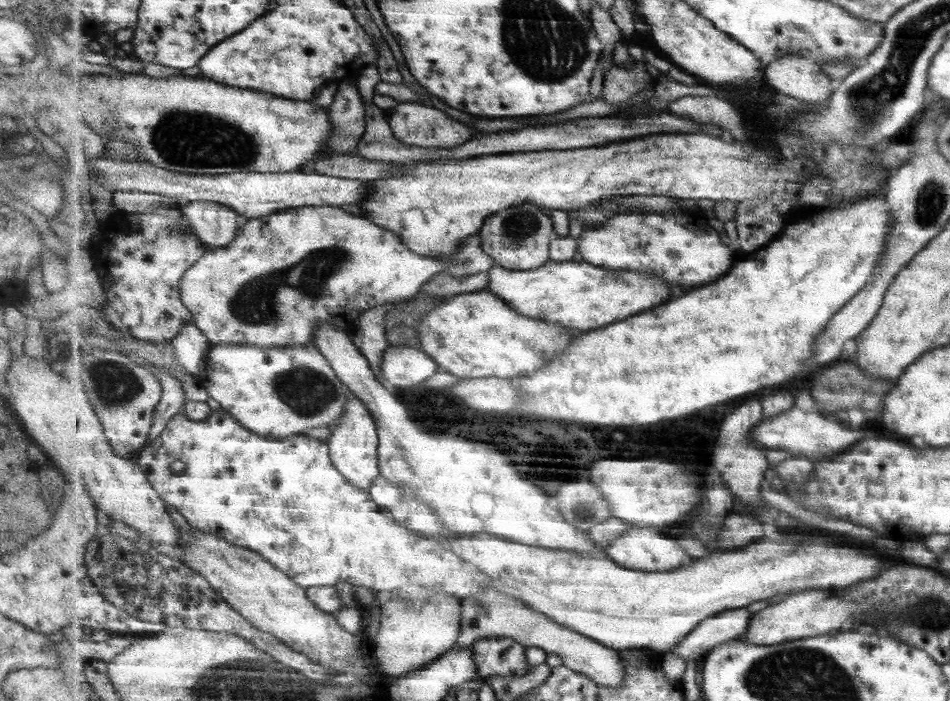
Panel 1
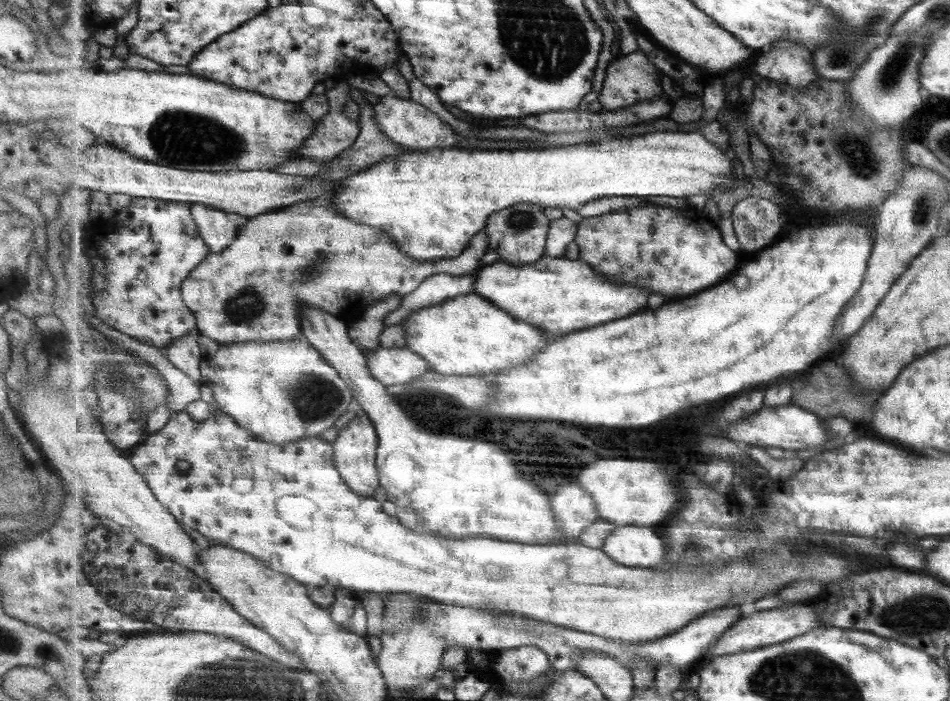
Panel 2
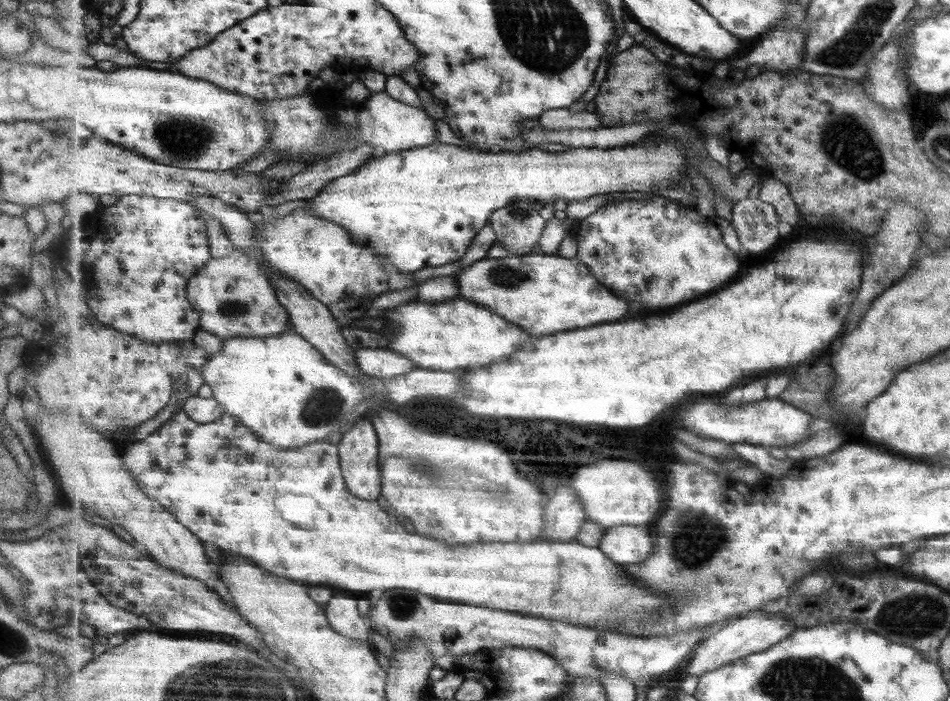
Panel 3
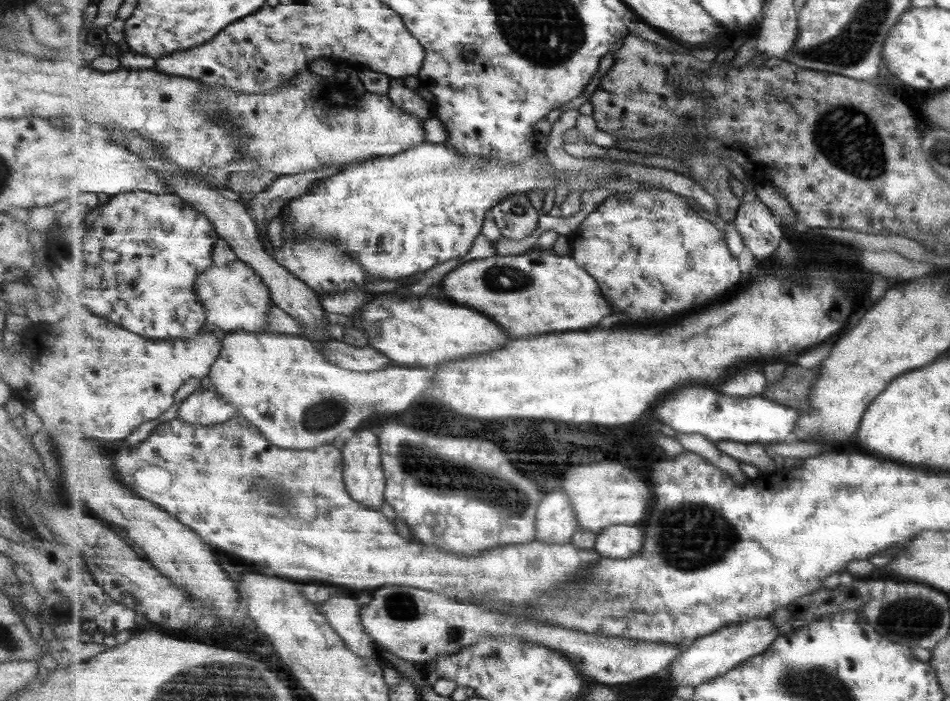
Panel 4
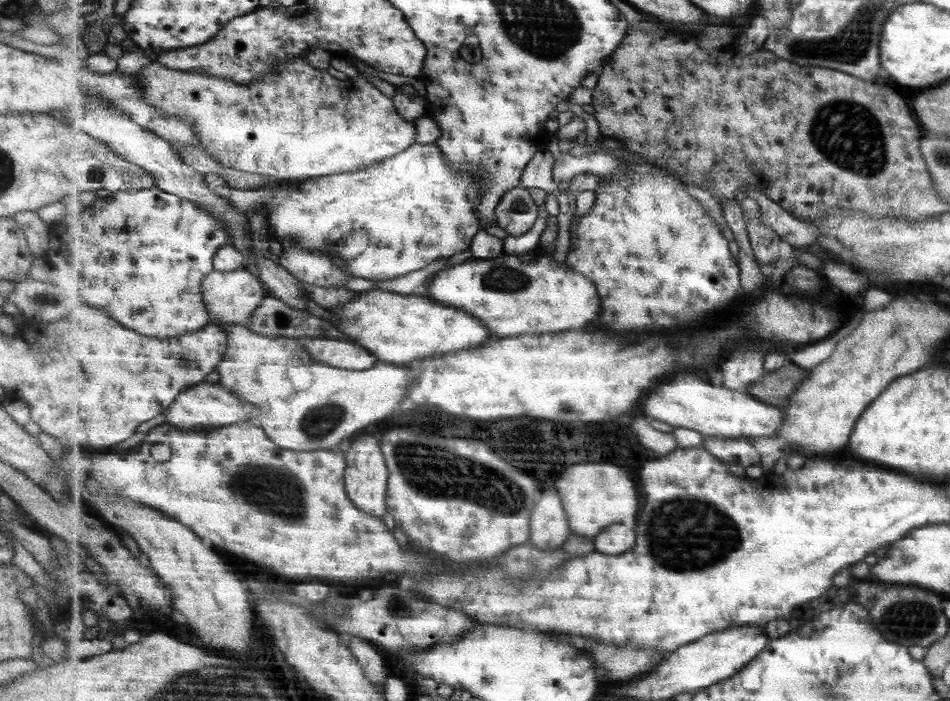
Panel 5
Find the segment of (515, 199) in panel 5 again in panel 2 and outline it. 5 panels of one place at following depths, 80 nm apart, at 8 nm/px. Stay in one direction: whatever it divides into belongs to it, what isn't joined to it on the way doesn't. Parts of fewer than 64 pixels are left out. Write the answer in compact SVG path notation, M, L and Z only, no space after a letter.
M520 202L490 216L486 233L490 238L490 250L497 251L505 262L524 266L534 263L546 254L547 237L550 232L549 218L543 214L541 205Z

